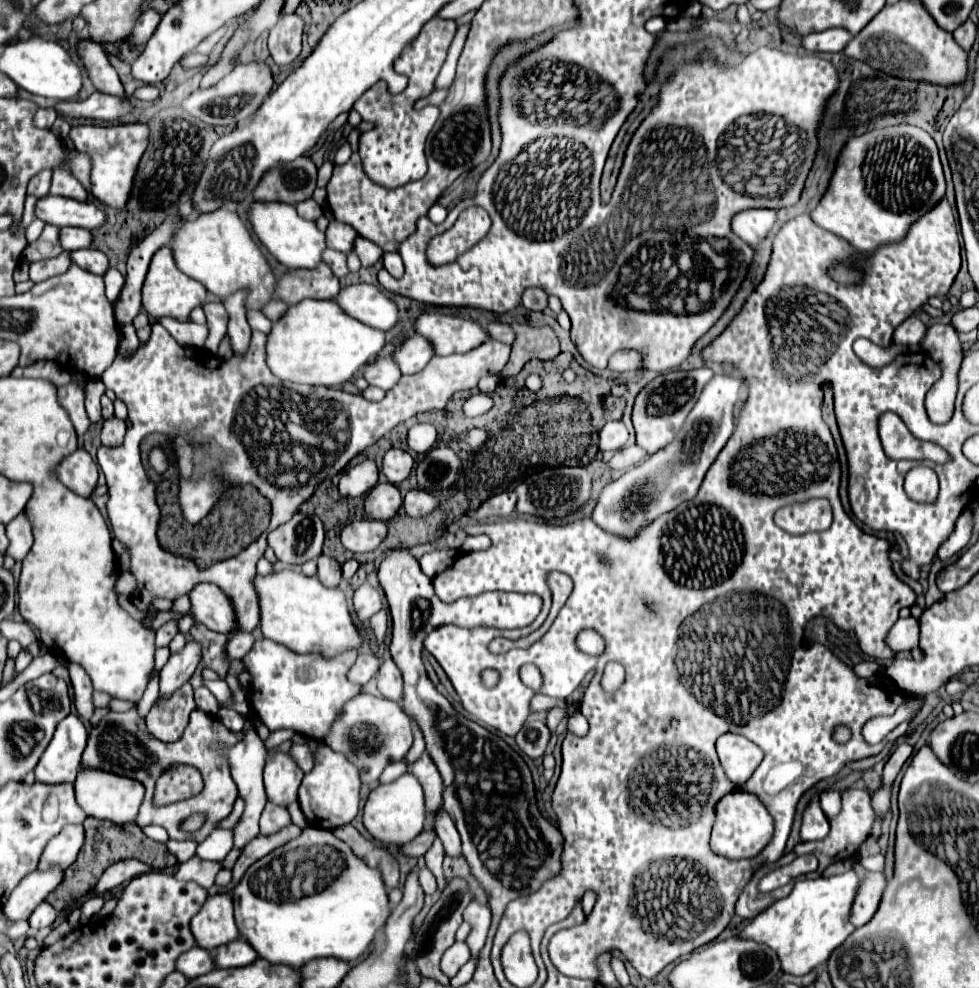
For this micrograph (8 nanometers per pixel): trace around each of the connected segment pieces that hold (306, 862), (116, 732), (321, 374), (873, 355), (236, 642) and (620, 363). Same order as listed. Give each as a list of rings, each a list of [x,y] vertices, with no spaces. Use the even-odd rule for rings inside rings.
[[[306,826],[298,838],[256,860],[234,888],[232,898],[240,936],[260,952],[260,958],[272,964],[288,964],[296,970],[314,958],[332,956],[348,962],[362,958],[374,934],[390,916],[382,872],[360,860],[346,842],[334,836],[334,832],[310,826]]]
[[[138,706],[130,708],[128,712],[108,712],[88,734],[88,744],[82,754],[82,768],[88,770],[104,770],[112,772],[118,776],[126,776],[132,780],[138,780],[146,788],[146,798],[140,808],[140,820],[138,826],[148,826],[156,824],[168,830],[170,838],[174,840],[196,840],[202,842],[220,820],[224,820],[236,802],[236,784],[228,772],[228,766],[224,760],[220,760],[220,754],[212,748],[212,744],[236,744],[234,732],[230,732],[216,716],[210,716],[196,708],[190,714],[190,728],[186,728],[182,740],[164,744],[150,736],[144,718],[138,714]],[[174,764],[188,764],[194,766],[202,778],[204,778],[204,788],[200,794],[180,800],[176,804],[166,804],[166,806],[156,806],[154,804],[154,784],[156,780]],[[190,814],[206,814],[206,822],[200,830],[196,832],[184,832],[180,824],[190,816]]]
[[[304,300],[296,306],[296,316],[290,306],[284,318],[274,322],[266,344],[268,368],[280,380],[334,388],[348,382],[384,344],[386,332],[366,326],[342,310],[318,310],[318,304],[310,310],[310,300]]]
[[[856,340],[854,342],[854,352],[858,354],[858,358],[868,362],[870,366],[876,366],[876,368],[888,364],[892,358],[896,358],[898,354],[902,354],[906,350],[908,350],[906,346],[890,346],[888,350],[884,350],[884,348],[880,348],[868,340]]]
[[[236,632],[234,636],[230,636],[228,644],[226,644],[226,654],[230,660],[240,660],[248,654],[248,650],[252,648],[254,638],[248,632]]]
[[[620,350],[610,358],[608,368],[614,372],[628,372],[628,370],[640,370],[644,362],[644,354],[638,350]]]

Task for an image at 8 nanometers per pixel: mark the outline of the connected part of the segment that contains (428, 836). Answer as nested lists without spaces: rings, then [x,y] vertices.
[[[432,828],[422,830],[412,842],[408,842],[408,844],[402,846],[402,852],[408,854],[408,856],[416,856],[416,858],[420,858],[420,856],[426,854],[426,850],[432,846],[434,840],[436,840],[436,832],[434,832]]]

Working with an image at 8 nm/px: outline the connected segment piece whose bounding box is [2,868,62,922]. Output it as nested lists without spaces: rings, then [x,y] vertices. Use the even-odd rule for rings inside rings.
[[[56,868],[48,872],[38,872],[34,870],[28,874],[20,886],[10,894],[8,902],[4,904],[2,912],[6,922],[18,922],[18,920],[28,920],[32,910],[60,884],[62,872],[56,872]]]

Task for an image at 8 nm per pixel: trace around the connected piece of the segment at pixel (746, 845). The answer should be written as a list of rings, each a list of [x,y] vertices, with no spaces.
[[[734,790],[716,804],[716,822],[710,840],[710,846],[716,854],[722,854],[732,860],[758,856],[758,852],[772,840],[772,834],[774,834],[774,818],[770,816],[768,808],[756,794]]]

